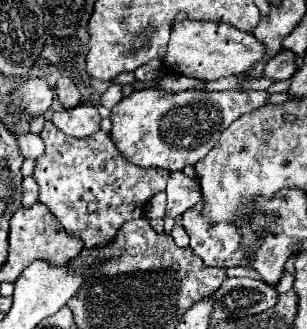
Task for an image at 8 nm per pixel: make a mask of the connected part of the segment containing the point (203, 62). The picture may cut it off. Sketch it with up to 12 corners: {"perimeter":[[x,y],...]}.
{"perimeter":[[174,22],[164,66],[202,80],[266,58],[222,22]]}

